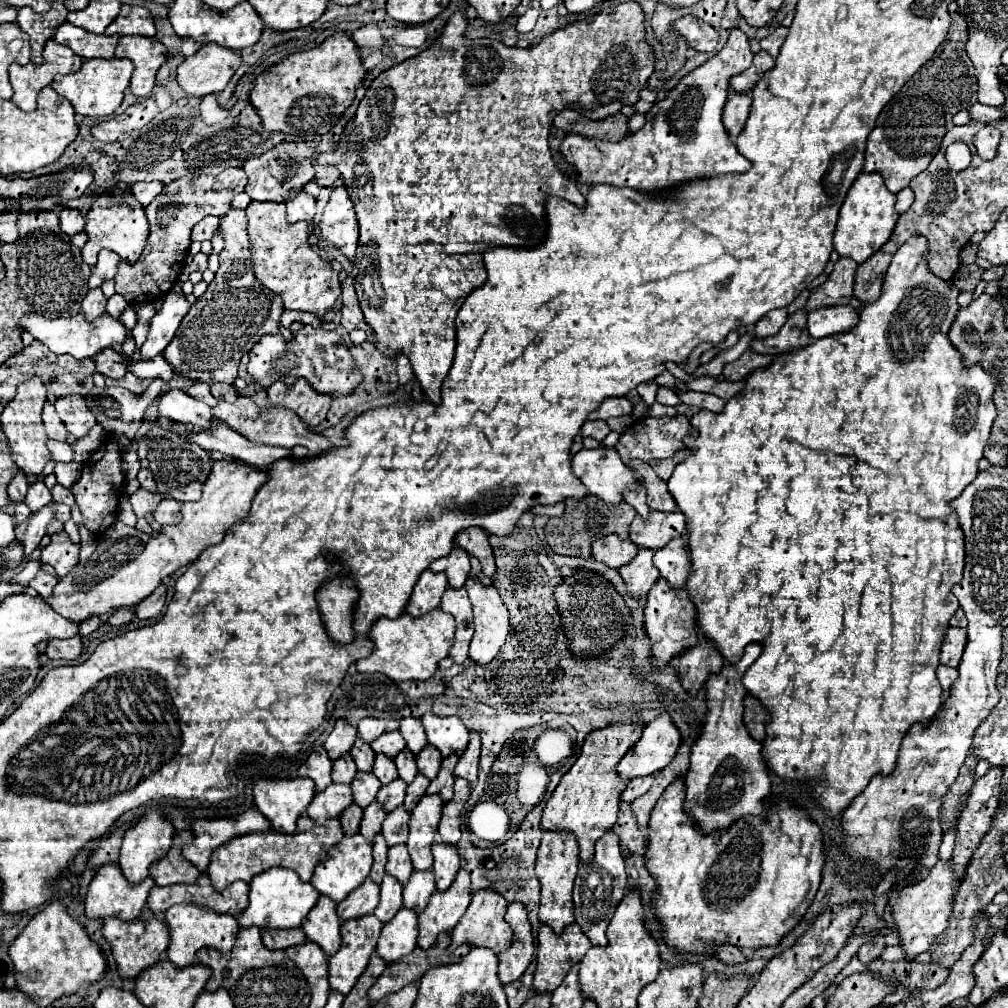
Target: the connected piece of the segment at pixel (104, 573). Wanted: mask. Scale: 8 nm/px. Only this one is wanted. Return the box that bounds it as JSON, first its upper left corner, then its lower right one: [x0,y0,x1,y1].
[46,461,268,623]

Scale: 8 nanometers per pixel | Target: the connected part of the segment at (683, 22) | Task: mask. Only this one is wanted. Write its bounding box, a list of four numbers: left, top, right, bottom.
[672,15,718,53]

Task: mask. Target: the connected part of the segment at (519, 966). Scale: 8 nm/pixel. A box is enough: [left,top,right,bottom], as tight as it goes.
[498,903,534,985]

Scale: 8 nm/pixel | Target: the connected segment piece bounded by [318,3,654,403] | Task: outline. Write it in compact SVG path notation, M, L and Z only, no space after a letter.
M622 3L614 9L602 11L598 15L592 15L588 21L580 21L574 25L568 25L550 37L544 37L536 47L516 49L506 47L500 41L492 39L466 39L464 29L468 21L464 13L456 11L452 19L446 23L444 33L438 37L438 41L420 53L418 57L412 57L408 61L402 61L388 71L380 73L374 83L368 87L366 97L360 101L356 117L346 125L344 137L336 147L336 153L320 153L318 163L336 163L336 167L342 173L342 179L346 183L346 189L350 193L350 199L354 203L358 223L360 223L360 247L356 249L354 257L354 281L356 281L356 295L360 301L360 309L364 313L366 323L372 327L374 333L374 345L378 347L384 357L394 359L394 355L406 355L416 379L420 381L420 387L428 401L440 403L440 385L444 377L448 375L454 359L454 347L456 347L456 327L454 319L458 309L462 307L464 299L472 289L478 289L486 281L486 267L482 261L482 255L490 247L524 247L534 249L544 243L548 231L546 223L546 203L550 195L562 197L580 209L586 205L586 199L578 191L578 185L570 179L566 179L554 165L550 157L550 129L556 113L564 109L576 109L588 119L604 119L620 113L624 105L634 105L640 99L640 91L646 87L646 81L654 73L654 53L648 47L644 39L644 13L638 3Z

